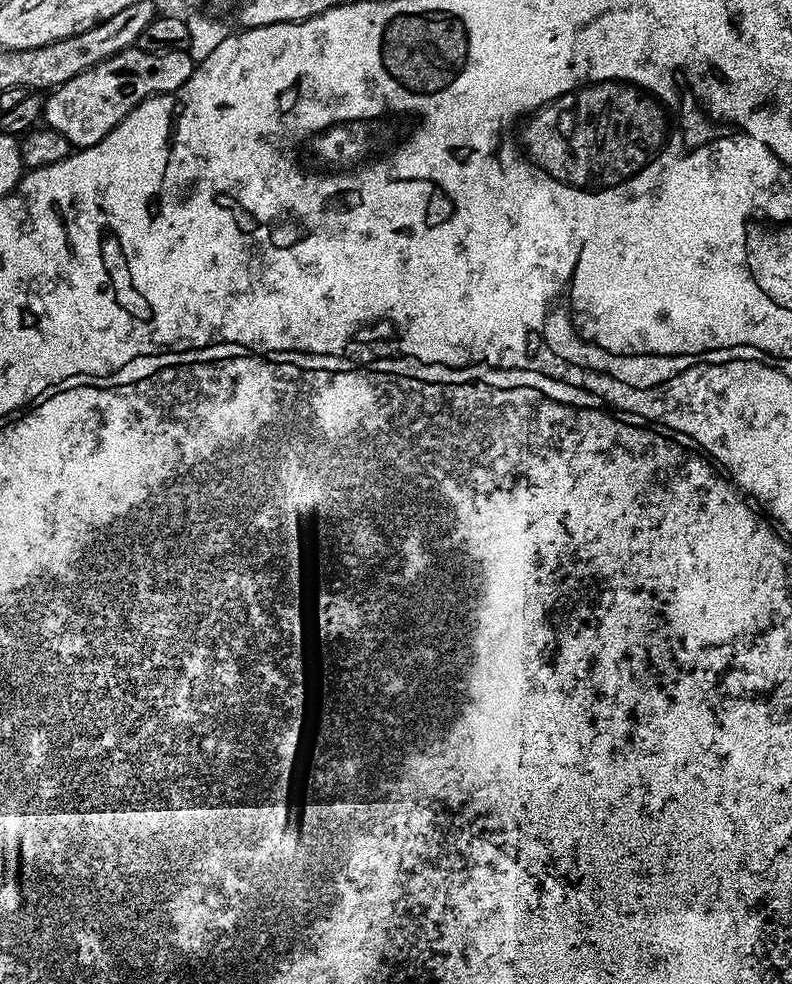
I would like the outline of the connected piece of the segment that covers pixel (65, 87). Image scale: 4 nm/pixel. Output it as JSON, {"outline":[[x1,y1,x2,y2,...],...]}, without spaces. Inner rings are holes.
{"outline":[[127,48,114,54,106,62,98,62,90,70,70,78,62,86,51,89,44,102,43,123,58,130,62,138,70,141,73,149,89,148,94,142,102,142,130,110,134,110,149,96,161,96,164,92,178,90,189,78,194,61,187,51,147,52,145,48]]}

